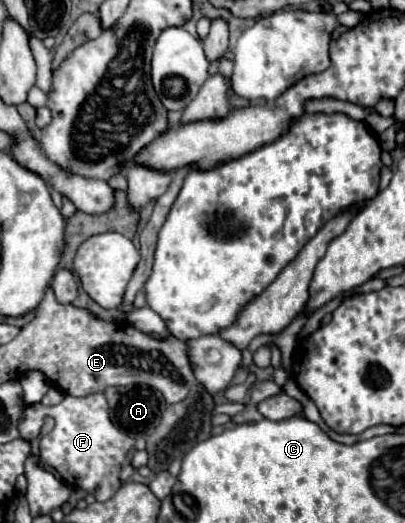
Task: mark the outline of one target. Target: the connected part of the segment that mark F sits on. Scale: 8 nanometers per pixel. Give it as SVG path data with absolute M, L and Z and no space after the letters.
M96 392L82 398L64 396L64 400L56 406L44 406L40 402L26 406L18 424L20 436L24 440L40 436L46 416L54 418L54 428L40 438L40 466L56 470L66 484L92 492L96 500L106 500L108 496L112 496L120 488L120 466L128 450L132 450L134 438L130 438L110 422L104 394Z

